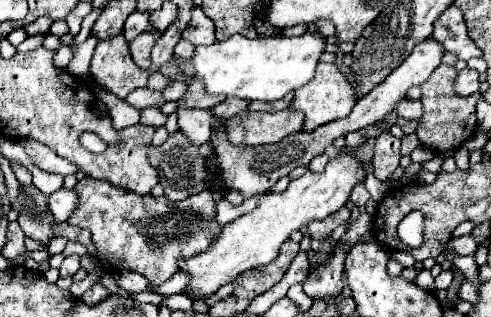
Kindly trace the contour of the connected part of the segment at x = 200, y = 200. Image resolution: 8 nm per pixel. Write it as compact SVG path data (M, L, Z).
M93 178L79 180L75 190L79 194L79 208L69 218L69 224L91 232L105 270L113 274L133 270L143 274L153 286L161 286L177 272L181 256L203 252L209 240L221 232L221 226L215 222L213 198L207 190L181 202L171 202L165 196L141 196Z

